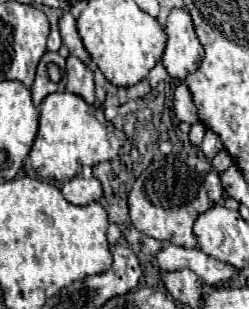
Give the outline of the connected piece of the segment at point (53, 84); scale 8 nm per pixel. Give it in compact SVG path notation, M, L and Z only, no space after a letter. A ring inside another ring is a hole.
M46 52L38 64L32 84L32 102L38 108L48 94L66 90L66 60L58 52Z

